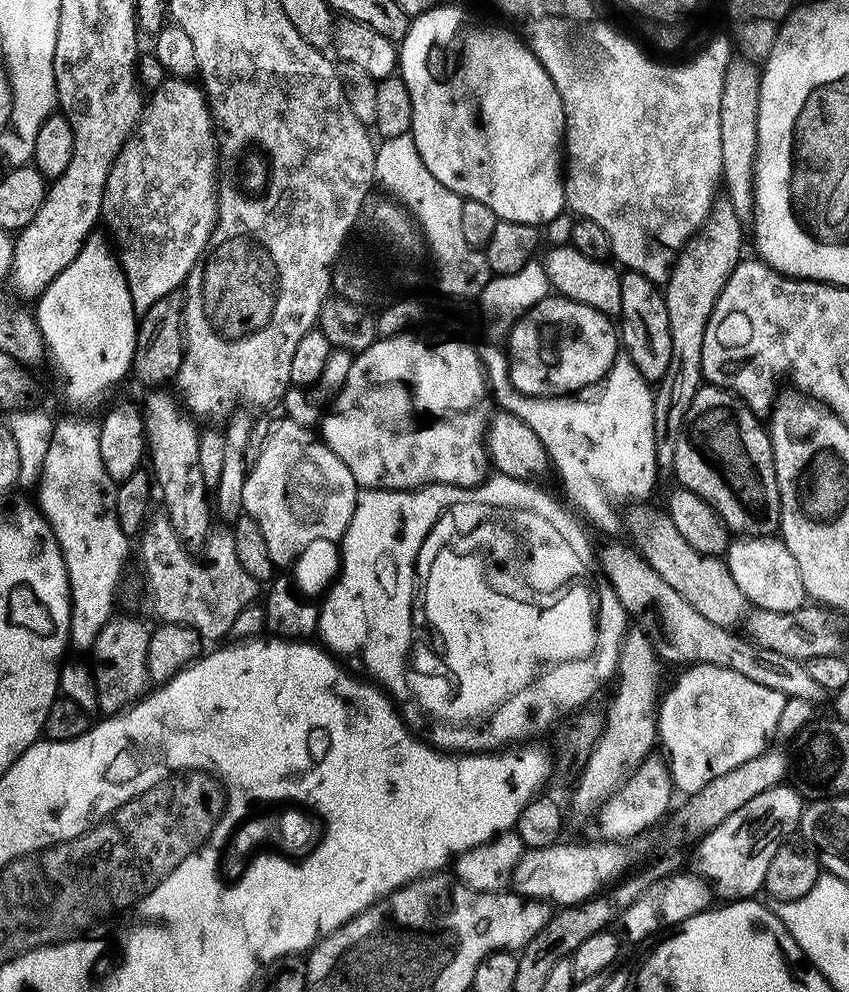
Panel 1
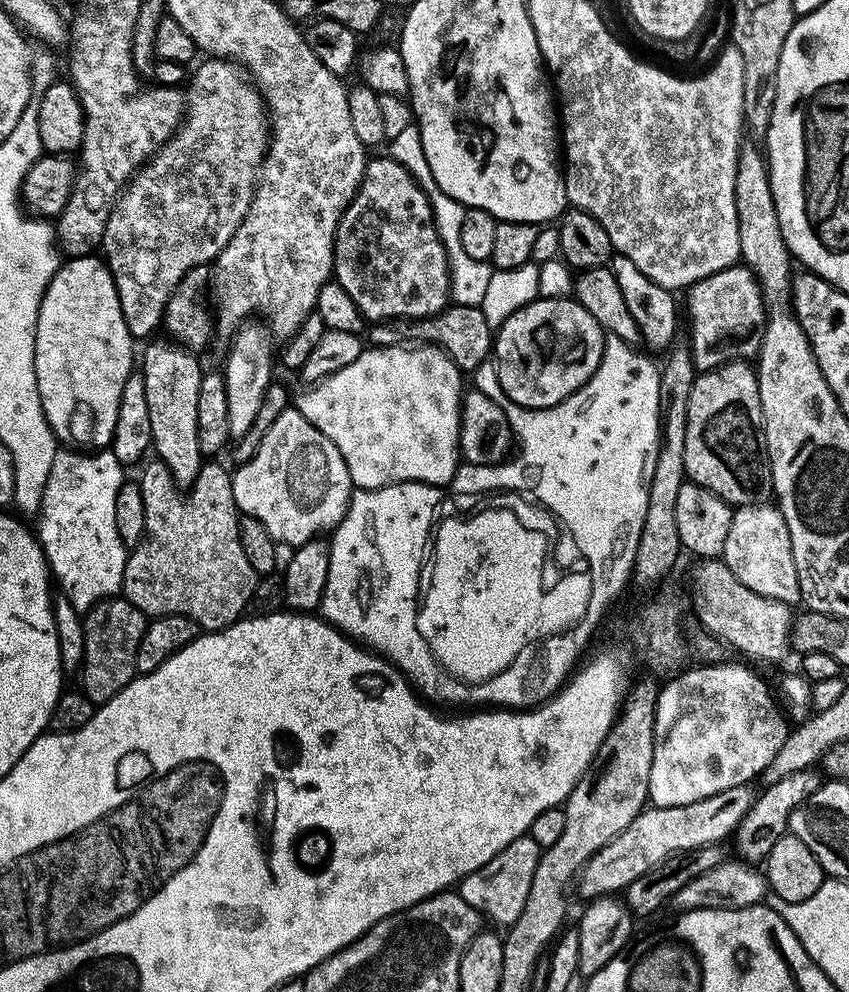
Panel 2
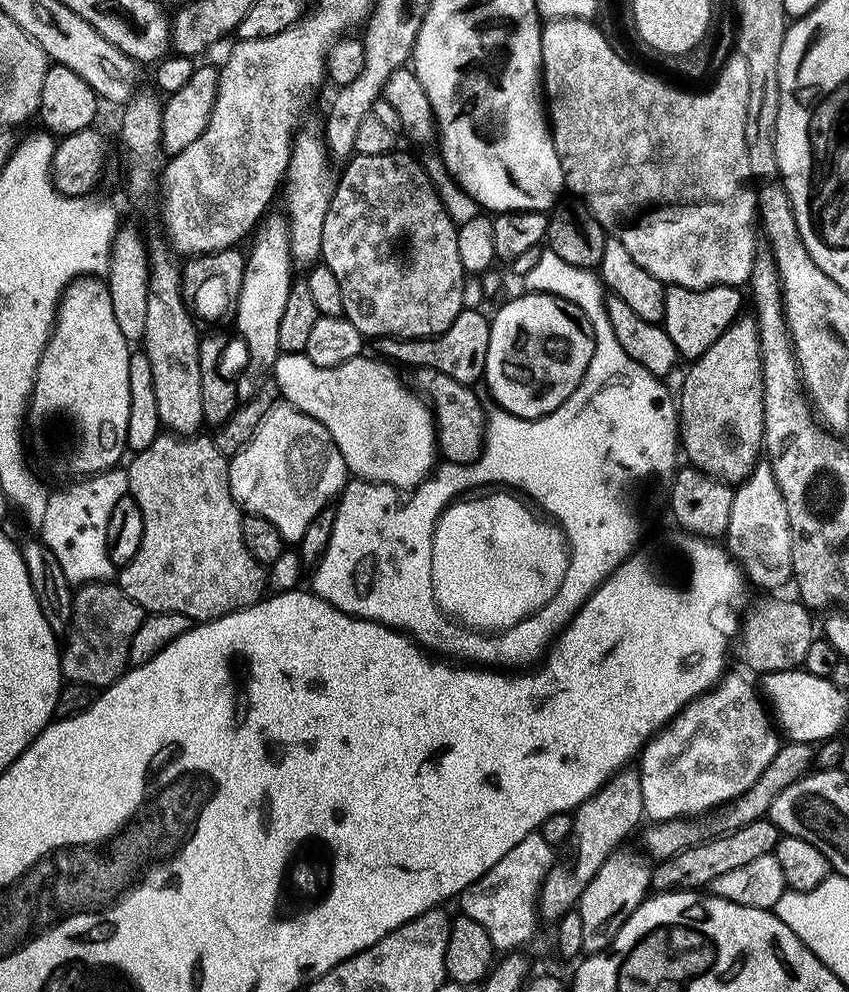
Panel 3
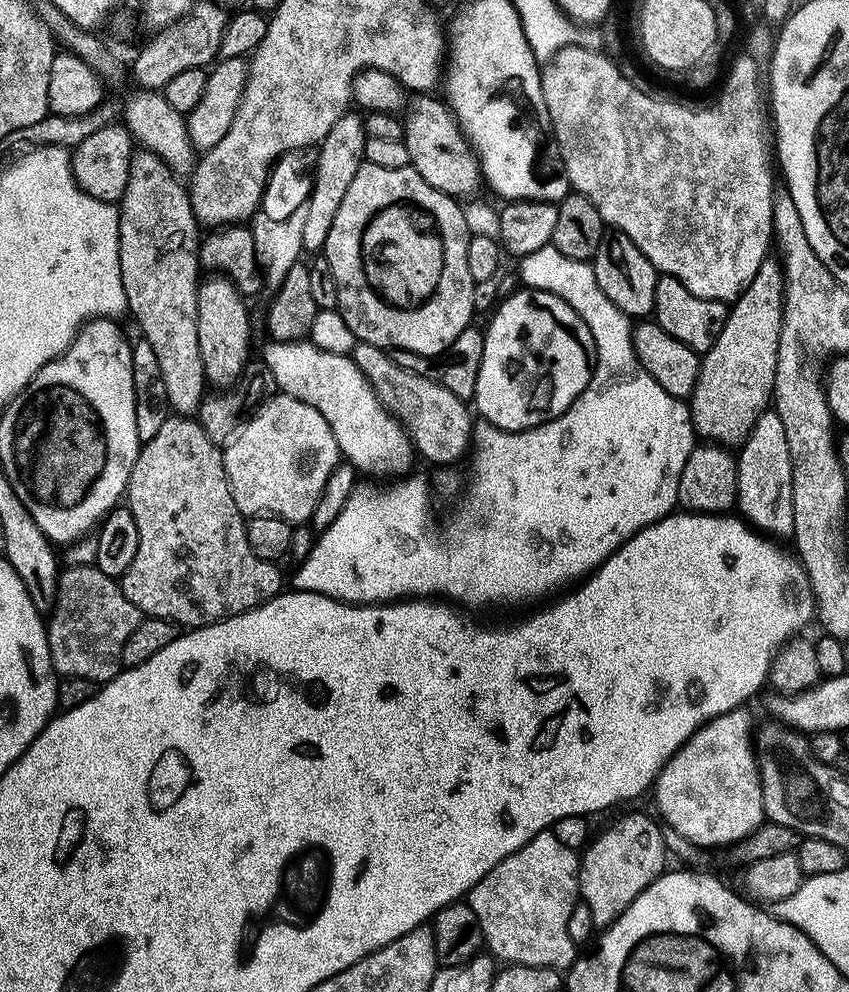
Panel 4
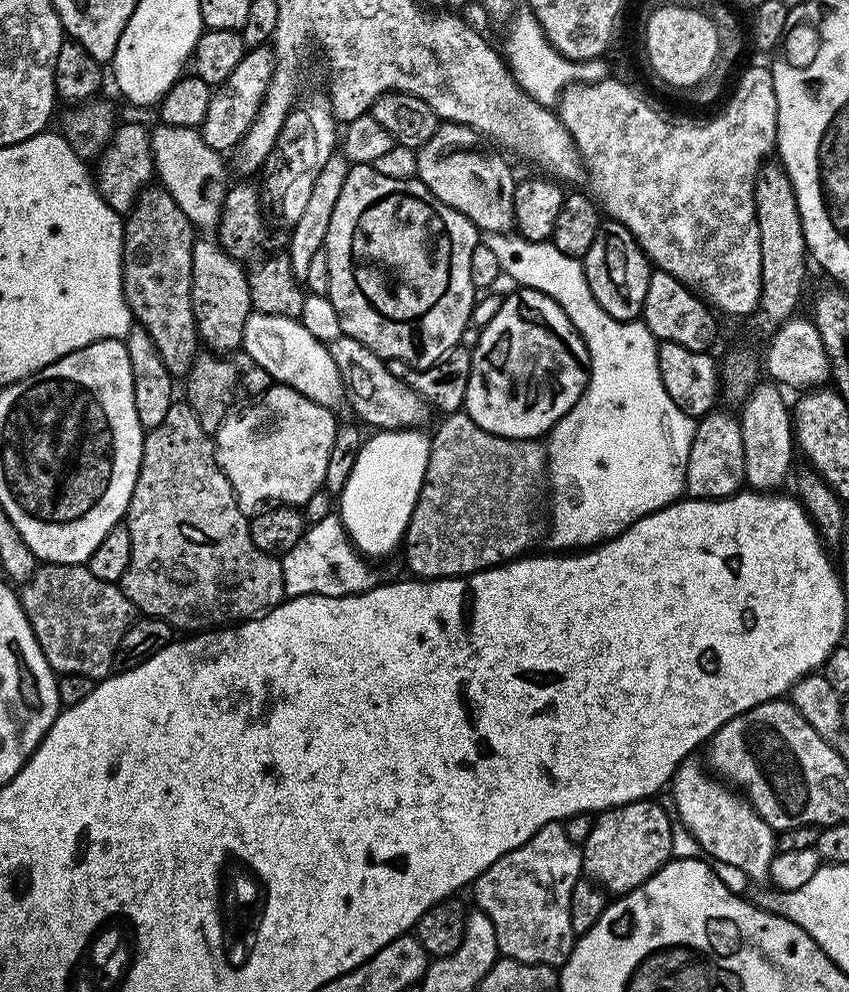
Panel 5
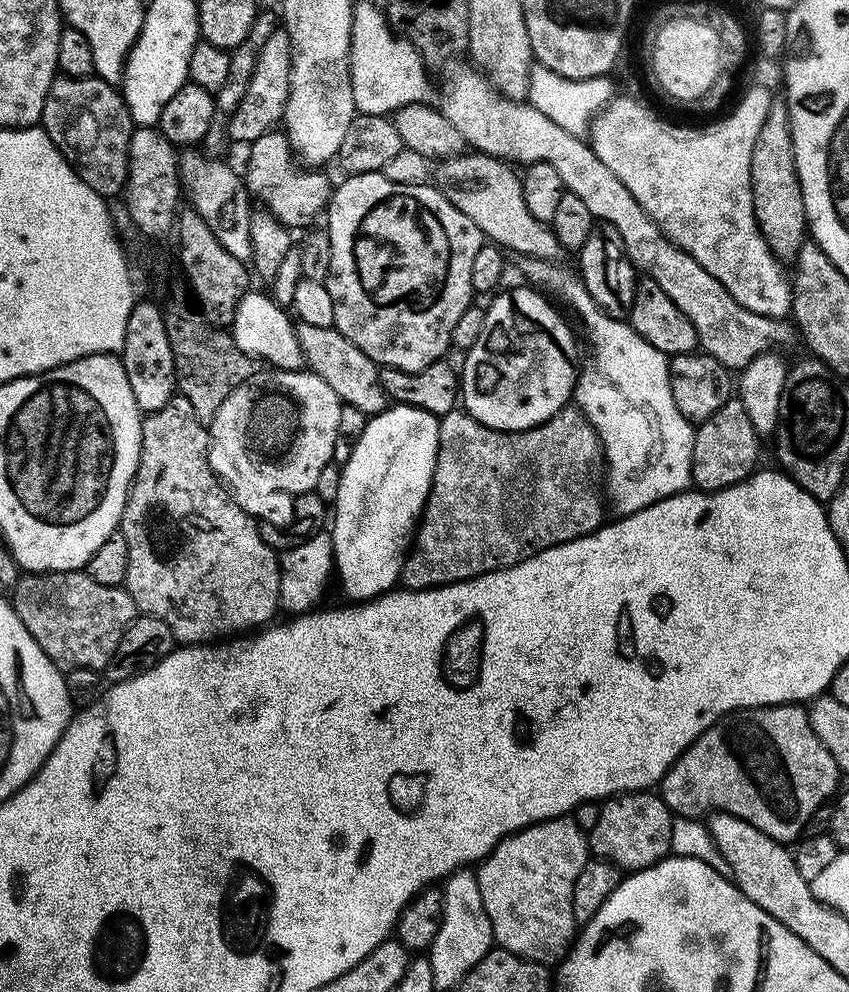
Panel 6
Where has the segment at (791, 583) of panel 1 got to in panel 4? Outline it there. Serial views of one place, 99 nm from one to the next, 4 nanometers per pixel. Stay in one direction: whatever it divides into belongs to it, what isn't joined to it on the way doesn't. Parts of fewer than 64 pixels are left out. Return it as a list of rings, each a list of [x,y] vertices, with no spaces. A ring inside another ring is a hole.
[[[766,410],[754,422],[736,456],[736,508],[739,515],[753,529],[772,538],[791,537],[794,526],[794,498],[792,497],[792,459],[786,446],[786,426],[775,410]]]

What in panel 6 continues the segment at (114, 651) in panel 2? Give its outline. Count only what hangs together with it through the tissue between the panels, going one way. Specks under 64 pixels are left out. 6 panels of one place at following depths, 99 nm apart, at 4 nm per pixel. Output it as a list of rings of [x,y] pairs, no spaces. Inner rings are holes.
[[[77,570],[75,572],[34,572],[21,575],[16,587],[11,589],[10,603],[12,609],[18,614],[22,626],[26,626],[26,630],[30,630],[34,642],[38,642],[38,646],[42,646],[42,650],[45,654],[47,654],[47,656],[55,662],[57,668],[61,670],[67,670],[69,668],[107,669],[110,658],[114,658],[114,650],[118,650],[118,642],[122,642],[122,634],[126,634],[130,622],[135,620],[138,615],[138,609],[134,602],[134,598],[128,593],[127,588],[123,586],[119,588],[102,586],[102,582],[94,582],[94,578],[90,578],[87,571],[84,570]]]

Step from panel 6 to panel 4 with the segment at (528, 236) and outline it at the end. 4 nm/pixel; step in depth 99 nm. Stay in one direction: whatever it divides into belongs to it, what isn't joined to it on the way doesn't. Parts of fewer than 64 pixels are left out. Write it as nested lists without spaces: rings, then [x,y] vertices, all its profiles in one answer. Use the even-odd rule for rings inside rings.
[[[416,94],[403,113],[404,145],[408,155],[408,163],[434,190],[442,190],[448,196],[472,198],[482,188],[480,162],[468,139],[464,137],[464,129],[460,127],[456,116],[443,99],[435,100],[432,94]]]

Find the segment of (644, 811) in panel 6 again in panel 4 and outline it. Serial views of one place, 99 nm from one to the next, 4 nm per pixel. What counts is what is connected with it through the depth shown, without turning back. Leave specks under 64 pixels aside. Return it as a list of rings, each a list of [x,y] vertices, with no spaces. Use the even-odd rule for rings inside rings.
[[[628,812],[597,836],[595,833],[583,849],[579,857],[578,896],[589,907],[596,930],[610,927],[626,906],[630,906],[630,902],[634,902],[634,898],[638,898],[638,894],[642,894],[642,890],[646,890],[646,886],[654,883],[665,871],[666,849],[661,825],[653,820],[644,812]]]

